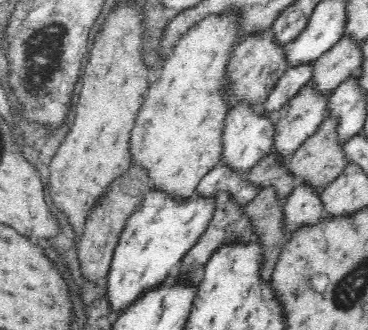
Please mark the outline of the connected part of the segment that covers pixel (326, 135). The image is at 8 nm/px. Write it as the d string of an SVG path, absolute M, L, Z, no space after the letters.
M328 114L326 120L322 122L322 126L304 140L304 144L300 144L300 148L296 148L296 152L288 158L288 166L290 170L296 174L298 180L306 180L310 182L312 186L324 190L326 186L330 186L330 182L340 174L344 172L344 168L348 166L350 158L348 154L344 152L344 142L340 140L340 134L338 134L338 126L340 126L340 118L338 114Z

